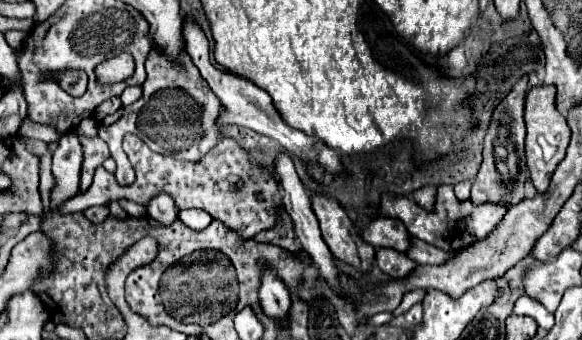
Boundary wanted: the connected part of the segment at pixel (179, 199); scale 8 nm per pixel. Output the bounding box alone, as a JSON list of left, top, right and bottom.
[51,134,281,238]

